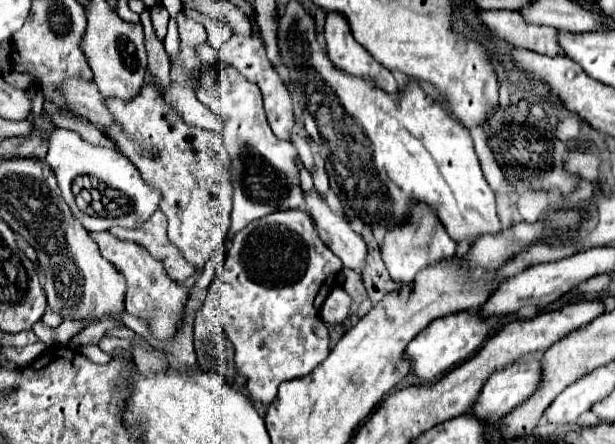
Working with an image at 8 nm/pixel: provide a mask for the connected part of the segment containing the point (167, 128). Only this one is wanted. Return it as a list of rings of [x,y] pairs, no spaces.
[[[149,81],[141,87],[133,101],[121,101],[117,97],[105,97],[105,107],[113,113],[113,125],[105,127],[105,135],[111,143],[125,155],[137,169],[141,169],[141,177],[155,189],[161,191],[161,211],[169,219],[169,239],[175,247],[181,249],[183,257],[195,267],[203,267],[217,245],[225,239],[229,231],[229,215],[233,207],[233,185],[229,177],[229,153],[221,145],[221,135],[215,131],[207,131],[201,127],[187,125],[173,107],[163,99],[157,83]]]

